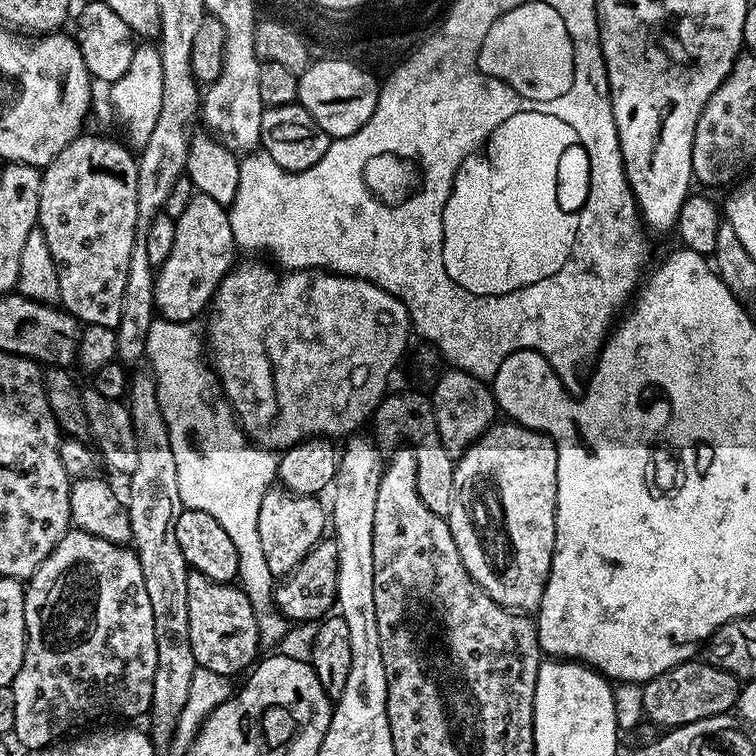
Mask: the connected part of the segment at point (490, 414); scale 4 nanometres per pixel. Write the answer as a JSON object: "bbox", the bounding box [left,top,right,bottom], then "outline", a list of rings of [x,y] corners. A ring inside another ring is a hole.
{"bbox":[430,368,498,456],"outline":[[[448,368],[439,378],[434,392],[430,394],[435,410],[440,444],[453,456],[464,452],[474,441],[488,430],[495,421],[498,407],[489,385],[469,372]],[[496,415],[496,417],[494,417]]]}

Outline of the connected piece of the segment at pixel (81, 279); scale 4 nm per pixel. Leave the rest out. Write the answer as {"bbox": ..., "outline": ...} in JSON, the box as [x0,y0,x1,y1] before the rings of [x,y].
{"bbox":[38,134,139,329],"outline":[[[81,134],[48,163],[40,178],[38,227],[46,234],[46,243],[50,245],[50,254],[58,270],[59,303],[84,326],[93,324],[115,329],[122,318],[126,274],[138,235],[139,166],[131,151],[133,149],[127,143]]]}

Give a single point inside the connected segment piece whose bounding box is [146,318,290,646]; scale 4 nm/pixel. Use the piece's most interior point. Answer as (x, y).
(220, 471)

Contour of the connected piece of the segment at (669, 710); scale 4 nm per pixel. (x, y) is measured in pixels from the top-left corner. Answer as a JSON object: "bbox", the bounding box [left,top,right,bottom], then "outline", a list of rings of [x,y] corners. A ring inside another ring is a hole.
{"bbox":[642,658,741,730],"outline":[[[693,658],[670,669],[666,674],[655,676],[643,685],[642,706],[647,719],[669,730],[702,718],[714,718],[731,713],[737,707],[741,681],[734,674],[718,666]]]}

